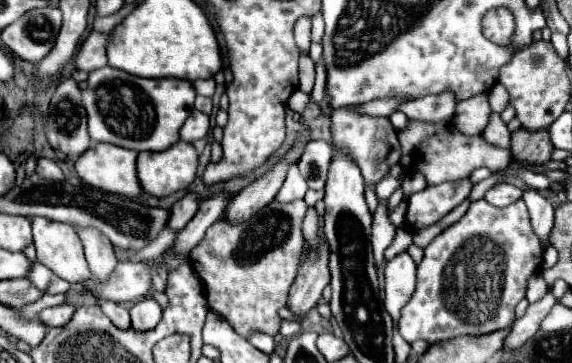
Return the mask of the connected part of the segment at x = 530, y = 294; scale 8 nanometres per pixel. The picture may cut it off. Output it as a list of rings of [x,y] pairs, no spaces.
[[[538,272],[538,274],[534,274],[534,276],[530,278],[530,282],[528,282],[528,292],[526,292],[528,302],[532,304],[532,302],[542,300],[542,298],[546,296],[546,292],[548,292],[548,284],[544,282],[542,274],[540,274],[540,272]]]

